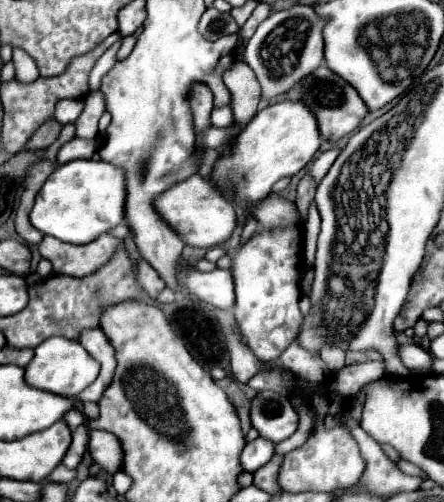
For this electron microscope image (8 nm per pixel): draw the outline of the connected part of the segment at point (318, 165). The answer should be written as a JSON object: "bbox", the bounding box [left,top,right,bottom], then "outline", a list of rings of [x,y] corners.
{"bbox":[310,147,340,181],"outline":[[[338,147],[328,149],[326,153],[322,153],[322,155],[312,163],[312,167],[310,167],[312,177],[314,177],[316,181],[320,181],[320,179],[326,175],[326,171],[332,167],[332,163],[334,163],[334,159],[336,159],[338,155],[340,155],[340,149],[338,149]]]}

